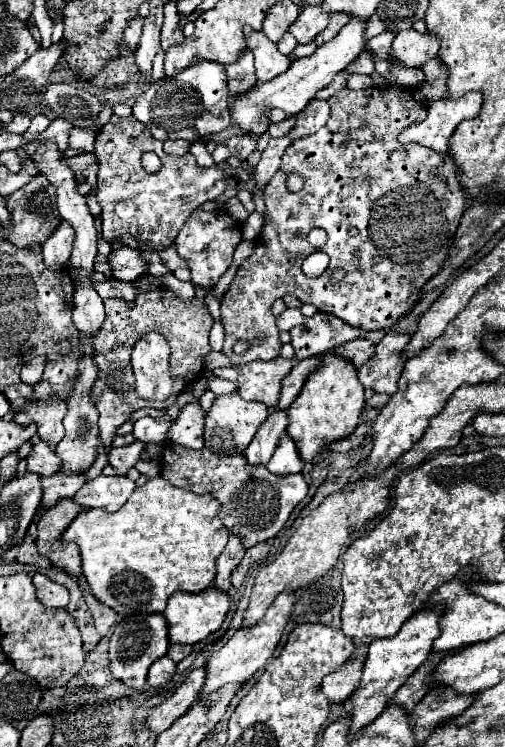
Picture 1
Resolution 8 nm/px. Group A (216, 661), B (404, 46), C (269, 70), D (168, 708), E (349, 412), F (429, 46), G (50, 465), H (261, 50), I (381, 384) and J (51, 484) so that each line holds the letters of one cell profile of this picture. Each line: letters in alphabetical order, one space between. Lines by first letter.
A
B F
C H
D
E
G
I
J

